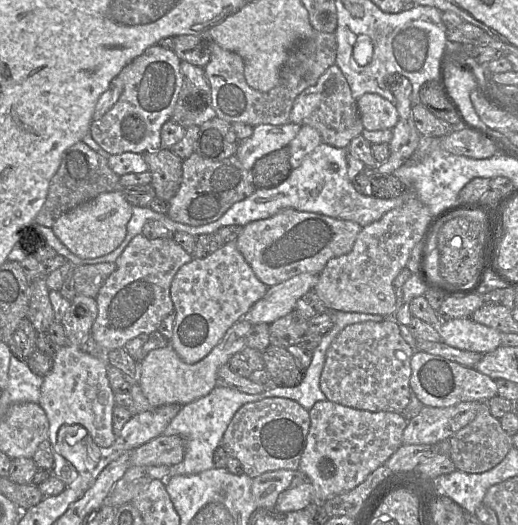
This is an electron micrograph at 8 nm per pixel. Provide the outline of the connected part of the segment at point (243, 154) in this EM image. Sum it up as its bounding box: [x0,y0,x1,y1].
[235,122,300,171]

